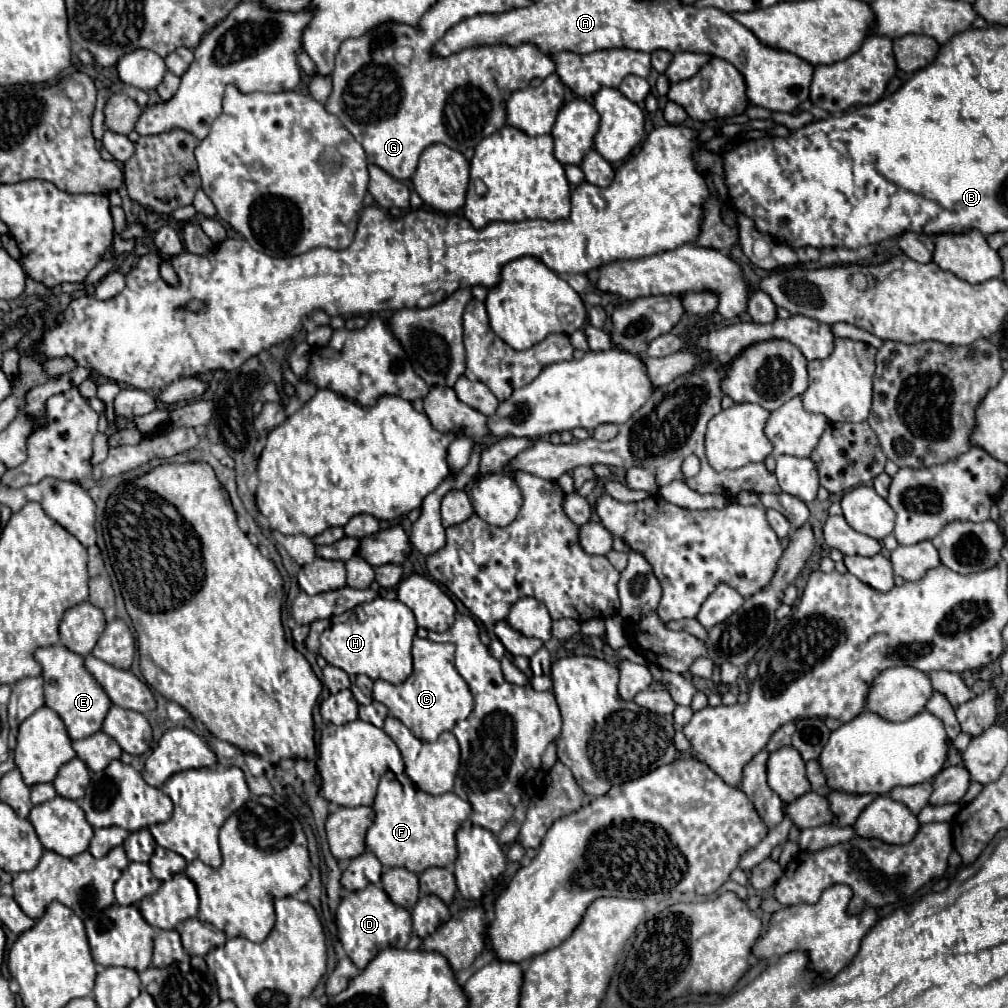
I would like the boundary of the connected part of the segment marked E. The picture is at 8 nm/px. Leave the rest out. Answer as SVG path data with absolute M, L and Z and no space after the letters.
M53 645L53 647L39 647L35 651L35 659L43 667L45 705L61 717L71 741L85 739L97 733L111 707L111 701L105 695L105 691L99 687L99 683L85 671L83 657L65 649L63 645Z

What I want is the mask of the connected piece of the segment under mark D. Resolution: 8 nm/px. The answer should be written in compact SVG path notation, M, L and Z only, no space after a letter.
M369 885L361 891L349 893L341 903L335 913L337 921L337 937L349 955L349 959L359 967L365 969L367 963L383 949L395 947L395 949L405 949L411 937L411 913L403 907L397 907L385 891L381 891L379 885Z

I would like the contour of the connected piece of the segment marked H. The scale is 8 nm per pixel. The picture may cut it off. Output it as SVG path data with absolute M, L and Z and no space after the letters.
M377 597L371 603L357 605L341 615L333 615L329 627L321 635L321 655L333 667L343 669L351 679L367 675L373 681L383 679L393 685L403 683L411 671L411 641L417 633L417 623L409 607L401 601Z

